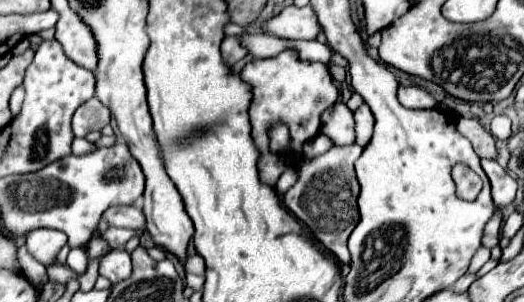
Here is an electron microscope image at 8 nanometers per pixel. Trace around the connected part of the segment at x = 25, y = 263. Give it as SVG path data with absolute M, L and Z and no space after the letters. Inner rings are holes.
M25 245L18 248L17 258L32 284L40 285L48 280L47 268L29 254Z

